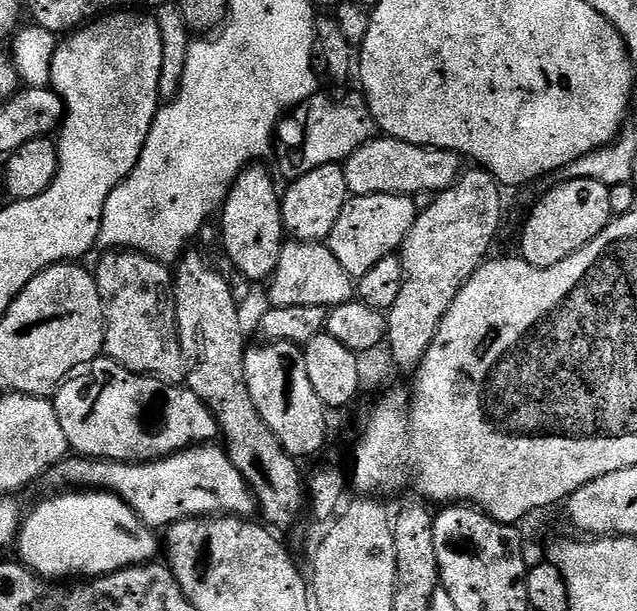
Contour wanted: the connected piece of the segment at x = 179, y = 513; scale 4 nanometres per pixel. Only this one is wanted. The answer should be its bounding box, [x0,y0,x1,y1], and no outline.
[48,444,255,528]

